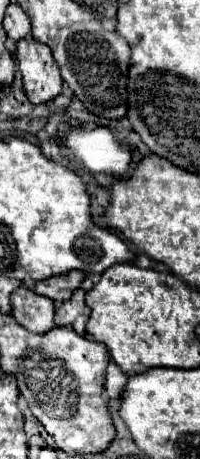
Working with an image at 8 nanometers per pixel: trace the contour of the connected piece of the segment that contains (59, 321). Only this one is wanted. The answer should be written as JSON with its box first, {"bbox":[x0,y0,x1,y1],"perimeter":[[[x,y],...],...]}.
{"bbox":[56,288,90,336],"perimeter":[[[82,288],[74,290],[72,298],[58,304],[56,308],[56,326],[72,326],[80,336],[86,336],[86,320],[90,316],[90,308],[84,302],[86,292]]]}

